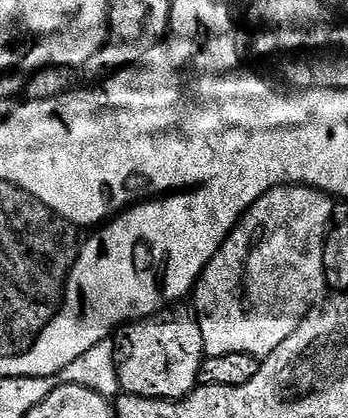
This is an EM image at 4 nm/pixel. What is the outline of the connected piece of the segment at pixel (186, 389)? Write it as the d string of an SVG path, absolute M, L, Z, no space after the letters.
M183 307L160 309L151 317L141 317L122 326L114 334L115 366L119 387L123 393L132 393L138 397L156 397L162 401L181 401L199 384L199 372L205 360L201 327L190 308L179 308Z

